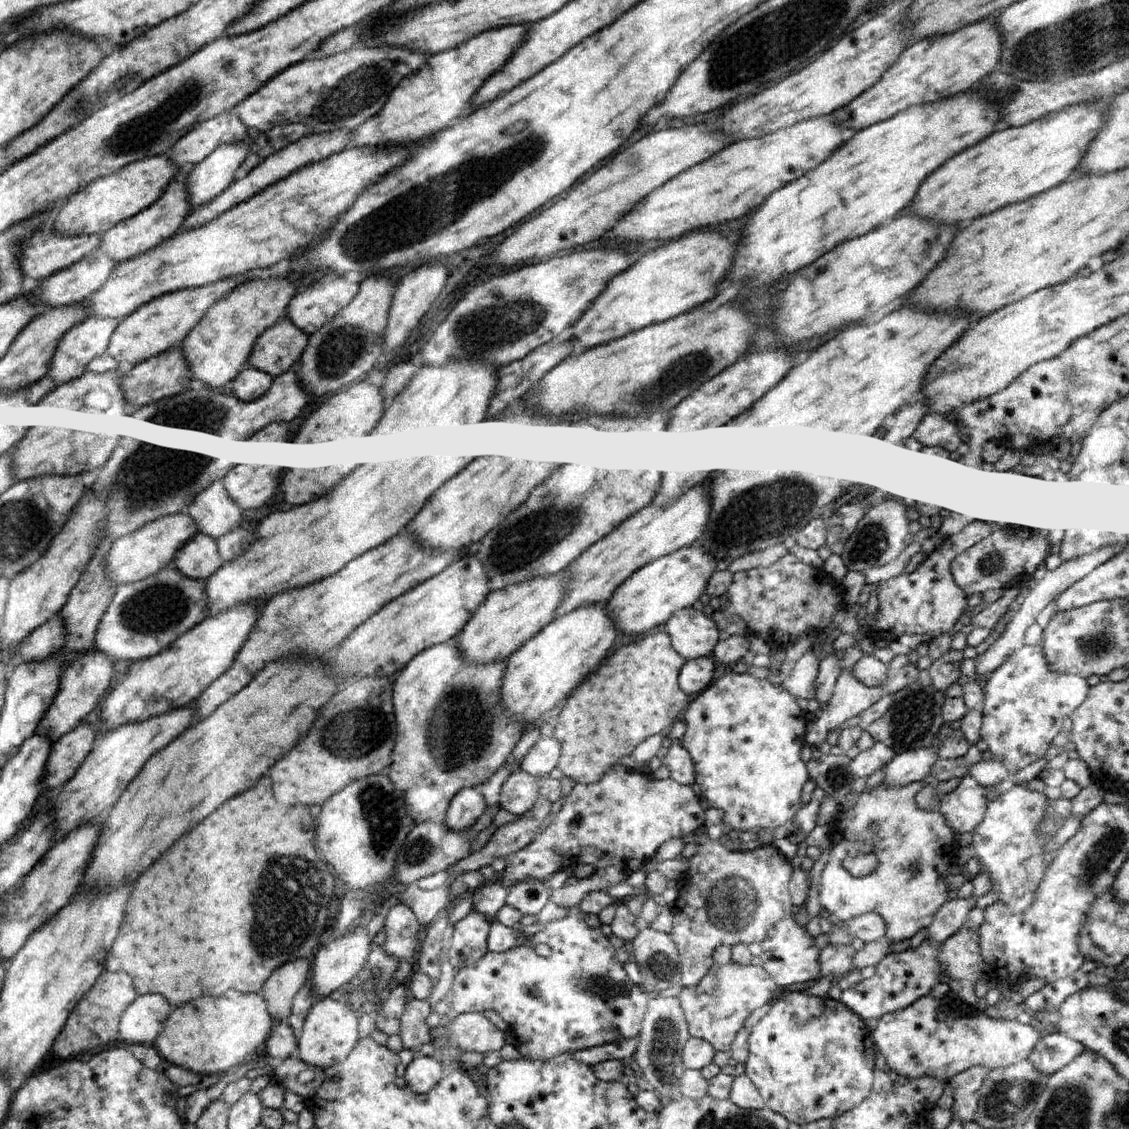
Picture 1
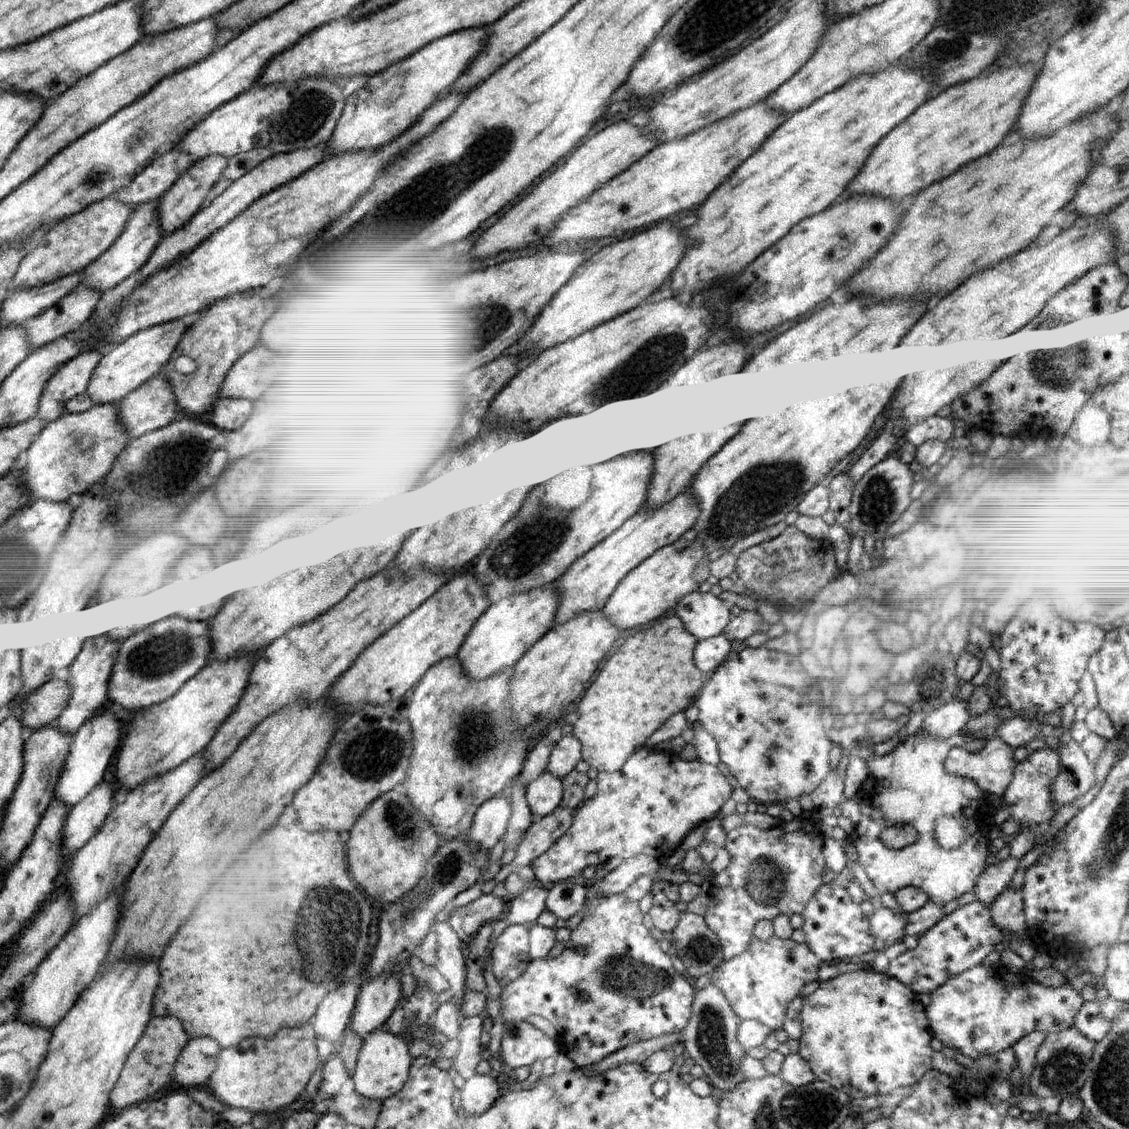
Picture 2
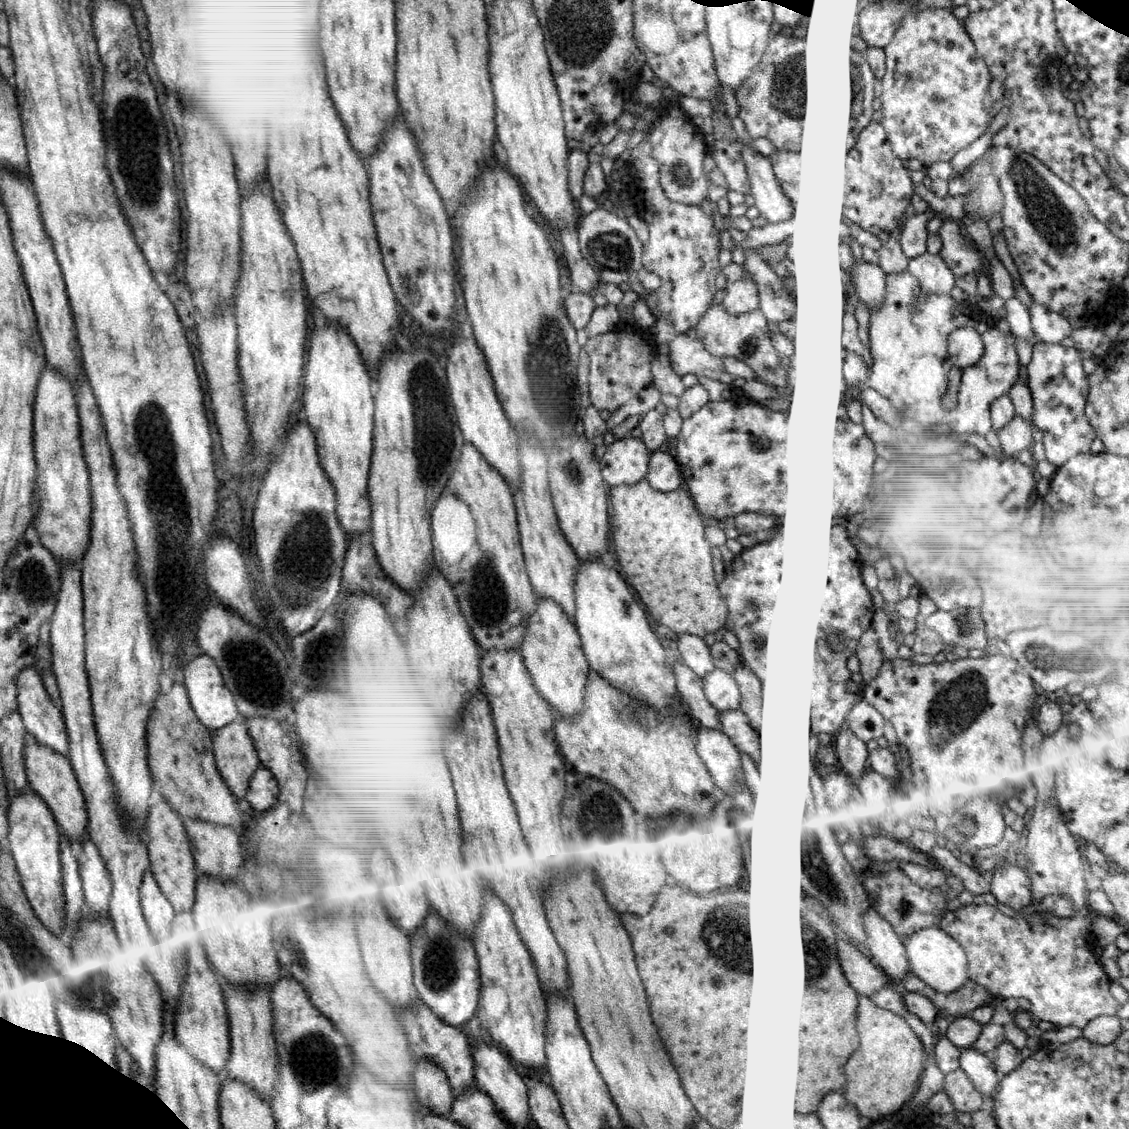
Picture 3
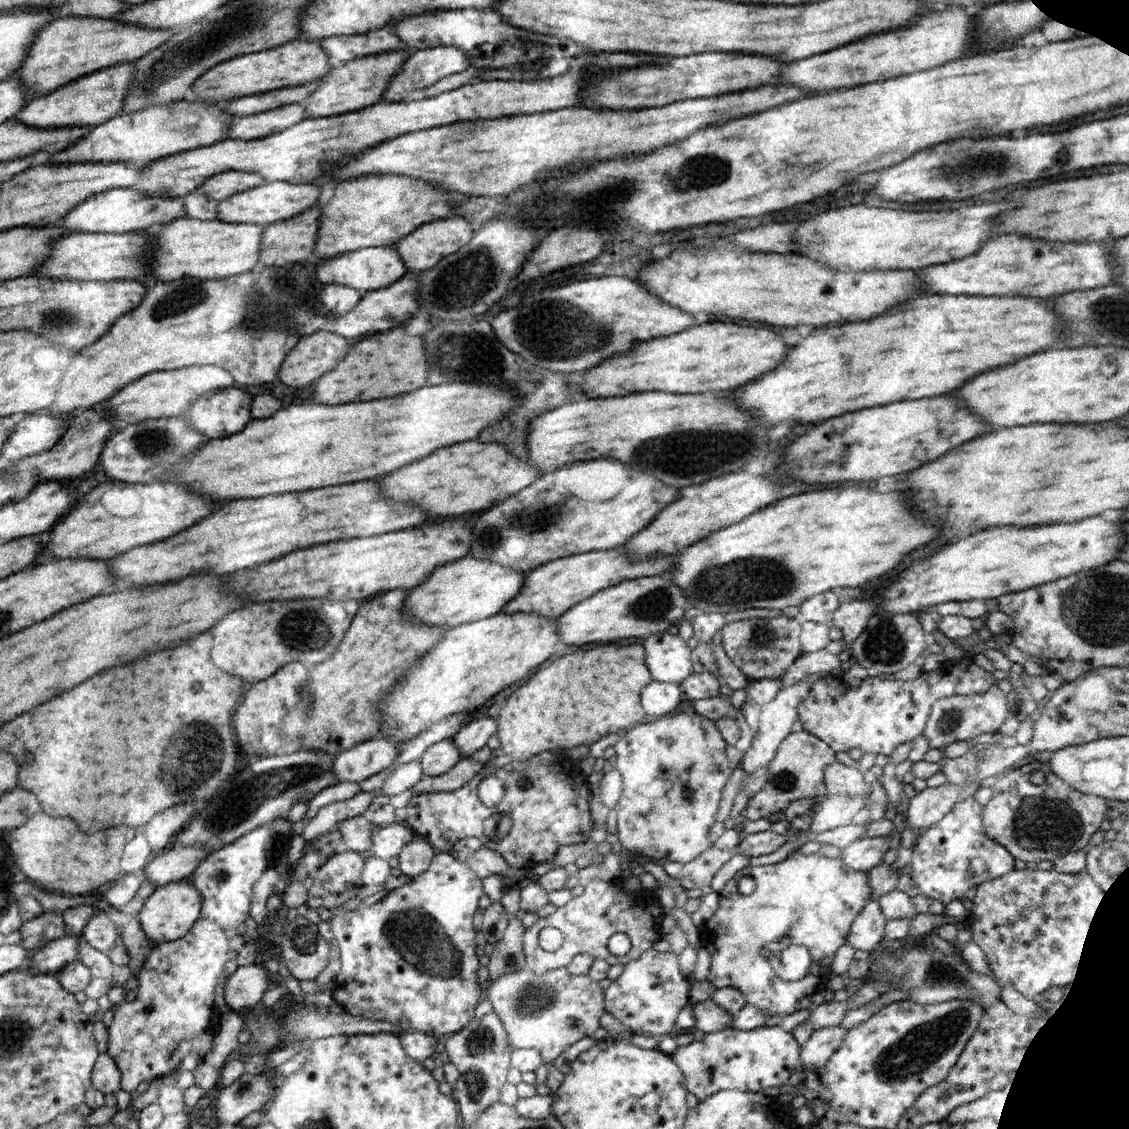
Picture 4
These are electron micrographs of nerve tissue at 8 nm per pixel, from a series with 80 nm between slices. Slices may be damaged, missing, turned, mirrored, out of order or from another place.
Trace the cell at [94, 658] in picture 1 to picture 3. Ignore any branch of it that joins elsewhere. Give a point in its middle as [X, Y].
[496, 1075]

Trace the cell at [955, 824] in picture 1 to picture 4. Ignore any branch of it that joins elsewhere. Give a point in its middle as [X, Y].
[867, 930]

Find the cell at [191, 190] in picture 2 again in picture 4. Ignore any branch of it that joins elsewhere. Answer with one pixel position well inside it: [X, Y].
[421, 69]

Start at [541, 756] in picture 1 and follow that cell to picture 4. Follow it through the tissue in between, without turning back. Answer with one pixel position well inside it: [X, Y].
[472, 737]

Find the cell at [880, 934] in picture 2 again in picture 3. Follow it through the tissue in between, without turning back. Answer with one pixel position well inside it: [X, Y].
[1020, 434]

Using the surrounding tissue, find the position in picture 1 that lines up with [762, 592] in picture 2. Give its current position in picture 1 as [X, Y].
[753, 617]

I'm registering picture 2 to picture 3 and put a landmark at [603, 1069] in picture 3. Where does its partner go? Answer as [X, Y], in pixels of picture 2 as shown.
[144, 862]

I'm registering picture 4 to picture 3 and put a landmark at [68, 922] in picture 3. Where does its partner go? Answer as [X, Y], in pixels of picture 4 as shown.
[204, 98]

